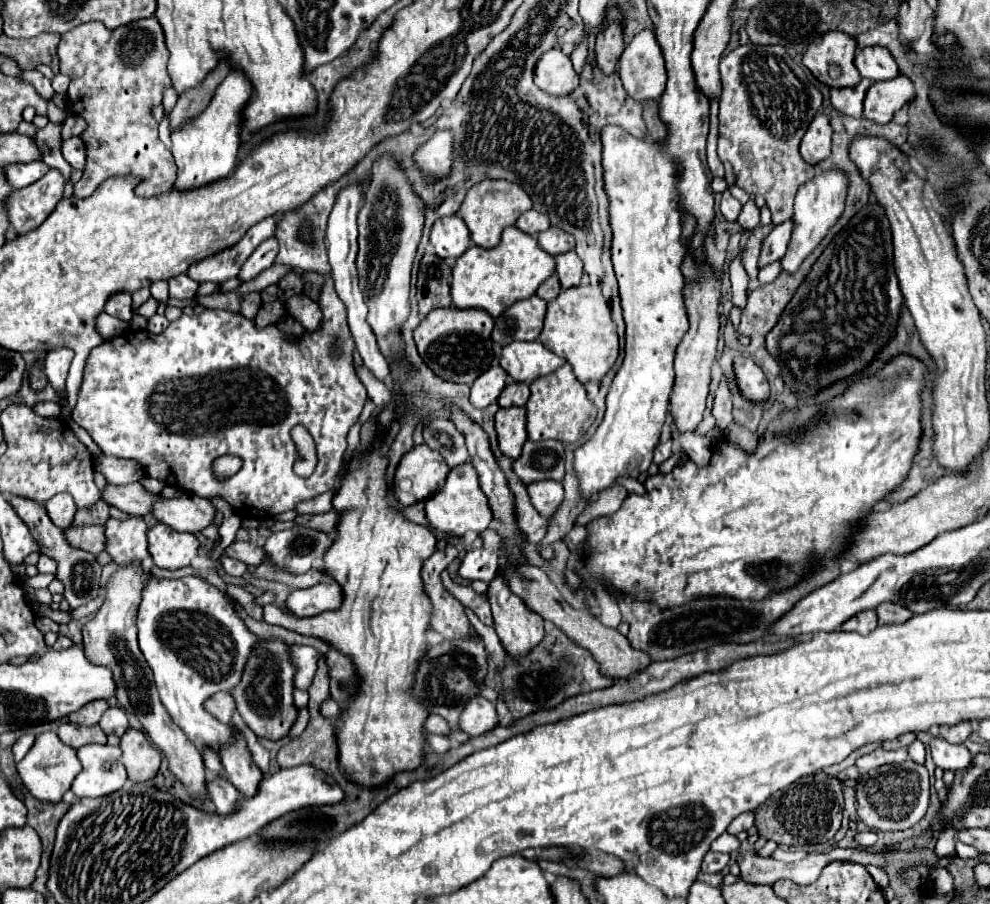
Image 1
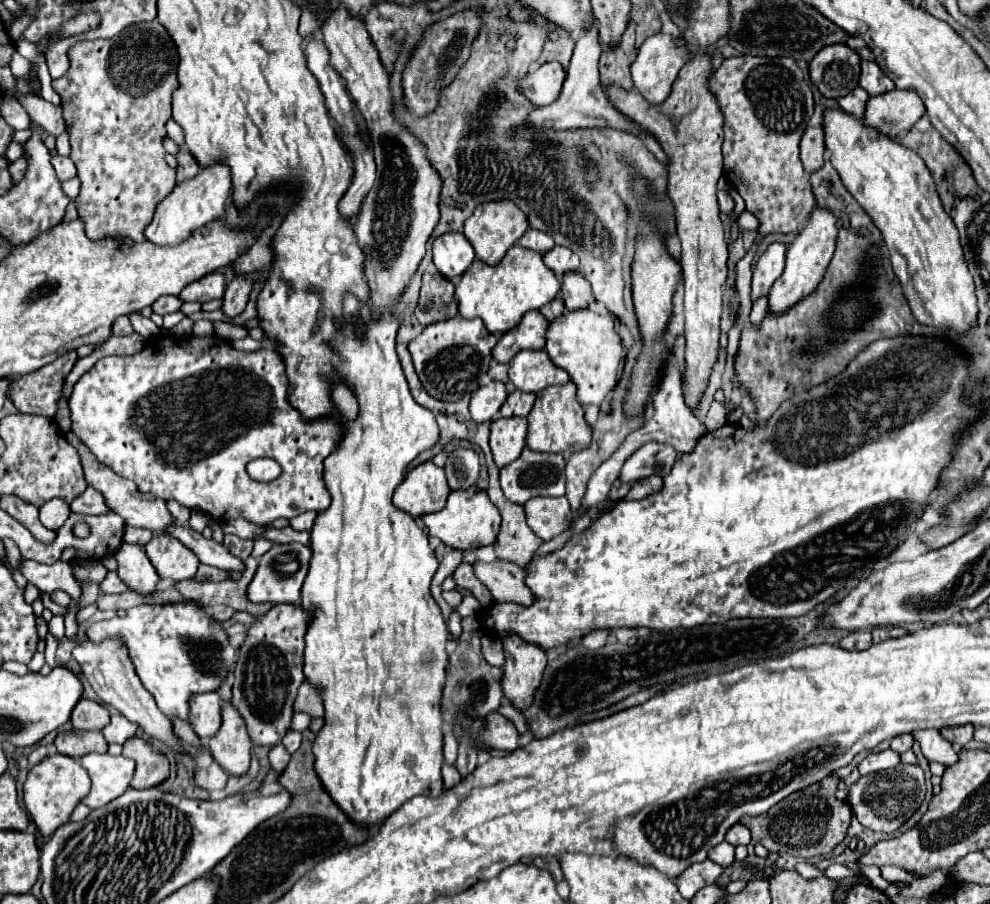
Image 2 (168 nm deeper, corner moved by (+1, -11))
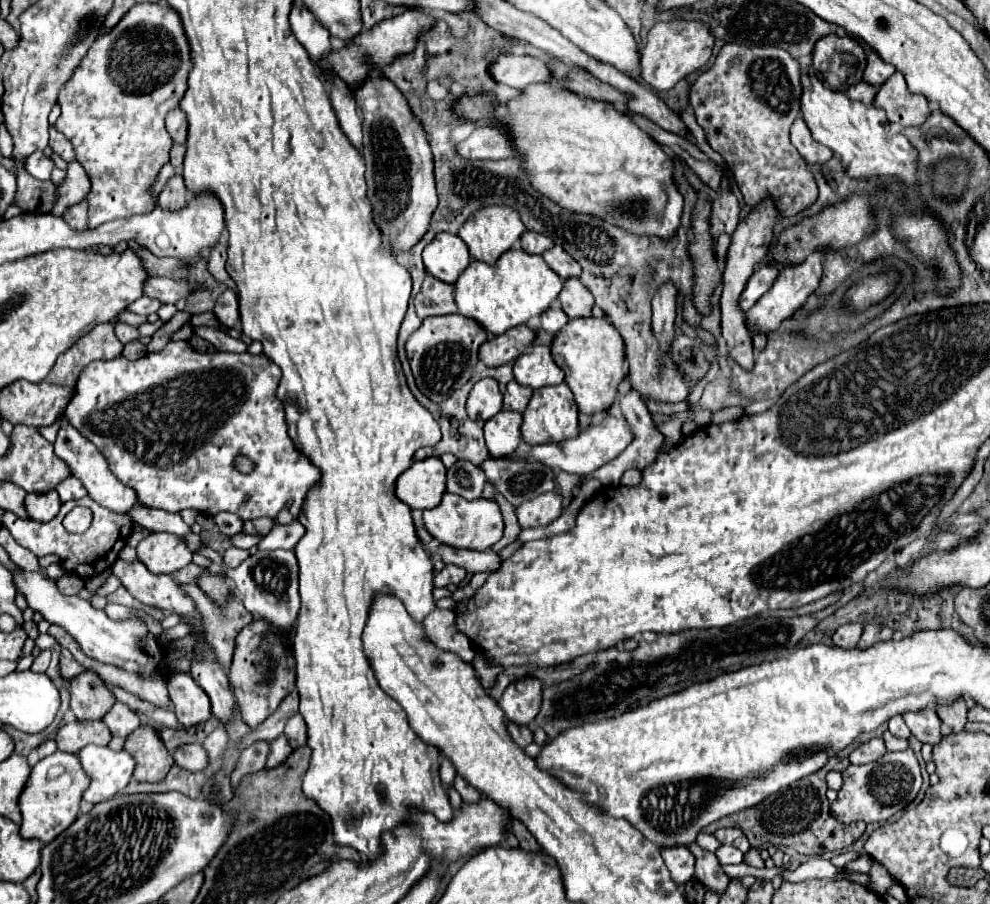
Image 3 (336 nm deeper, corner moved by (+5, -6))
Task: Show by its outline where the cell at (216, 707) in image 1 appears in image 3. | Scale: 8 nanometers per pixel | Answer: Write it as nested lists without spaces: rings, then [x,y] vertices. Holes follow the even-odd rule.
[[[170,675],[168,691],[176,717],[184,727],[206,723],[212,717],[212,705],[206,691],[202,691],[202,687],[198,687],[190,675]]]

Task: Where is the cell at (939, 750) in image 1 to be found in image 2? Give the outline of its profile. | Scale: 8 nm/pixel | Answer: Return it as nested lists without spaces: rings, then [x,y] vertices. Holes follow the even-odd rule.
[[[930,728],[930,730],[916,730],[912,734],[916,738],[916,742],[920,744],[922,748],[922,754],[928,758],[928,760],[936,760],[944,766],[950,766],[954,762],[958,762],[958,754],[954,750],[954,746],[942,738],[940,730],[936,728]]]

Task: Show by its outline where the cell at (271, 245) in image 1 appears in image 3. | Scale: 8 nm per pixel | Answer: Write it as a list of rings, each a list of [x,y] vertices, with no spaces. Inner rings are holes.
[[[226,289],[220,299],[218,299],[218,305],[214,307],[214,313],[218,317],[220,323],[228,325],[228,327],[234,327],[238,321],[240,321],[240,313],[238,313],[238,297],[232,289]]]

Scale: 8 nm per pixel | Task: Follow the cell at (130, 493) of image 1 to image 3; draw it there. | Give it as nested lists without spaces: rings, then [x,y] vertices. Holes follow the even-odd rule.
[[[68,477],[66,481],[62,481],[62,483],[56,487],[56,491],[58,491],[58,495],[60,495],[62,501],[86,497],[86,487],[82,487],[82,481],[80,481],[80,479],[74,479],[74,477]]]

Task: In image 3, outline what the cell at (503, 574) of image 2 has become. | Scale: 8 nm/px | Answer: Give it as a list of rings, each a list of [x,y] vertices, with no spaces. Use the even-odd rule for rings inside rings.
[[[440,545],[438,549],[444,563],[454,563],[468,573],[494,573],[498,571],[502,559],[498,553],[490,551],[474,551],[474,549],[456,549],[448,545]]]

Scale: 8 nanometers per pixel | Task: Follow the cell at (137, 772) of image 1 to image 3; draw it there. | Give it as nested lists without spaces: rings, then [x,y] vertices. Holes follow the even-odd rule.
[[[138,727],[132,735],[126,737],[124,749],[134,757],[136,781],[150,781],[156,783],[174,765],[172,755],[166,751],[164,743],[160,741],[158,733],[152,727]]]

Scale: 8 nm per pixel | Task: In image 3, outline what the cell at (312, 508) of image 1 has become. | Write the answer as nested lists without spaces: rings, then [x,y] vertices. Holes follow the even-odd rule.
[[[294,519],[288,525],[276,525],[266,537],[262,537],[258,549],[294,549],[302,535],[304,525],[298,519]]]

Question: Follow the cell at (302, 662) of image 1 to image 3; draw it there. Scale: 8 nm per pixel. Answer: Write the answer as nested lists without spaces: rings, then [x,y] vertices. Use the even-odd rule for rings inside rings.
[[[254,743],[254,745],[246,747],[242,751],[242,755],[240,755],[236,771],[232,773],[232,785],[238,785],[242,775],[248,775],[248,773],[264,769],[268,753],[270,753],[270,743]]]

